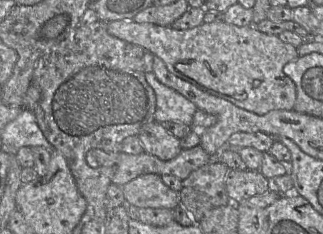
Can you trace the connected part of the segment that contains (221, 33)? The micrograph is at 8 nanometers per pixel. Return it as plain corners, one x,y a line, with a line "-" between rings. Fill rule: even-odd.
132,19
110,21
107,31
159,57
172,74
198,90
230,101
242,109
264,115
273,110
294,108
296,85
285,75
283,68
298,58
297,48
280,40
278,35
259,31
254,25
238,27
222,20
177,30

